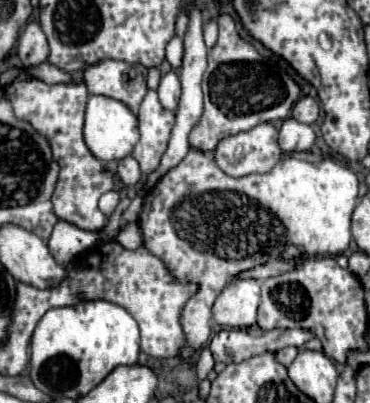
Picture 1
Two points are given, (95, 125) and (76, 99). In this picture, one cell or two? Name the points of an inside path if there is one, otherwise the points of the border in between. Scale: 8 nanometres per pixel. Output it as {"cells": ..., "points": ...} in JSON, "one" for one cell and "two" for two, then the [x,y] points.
{"cells":"two","points":[[89,94],[85,110],[83,138],[92,155],[96,159],[103,161],[106,165]]}

